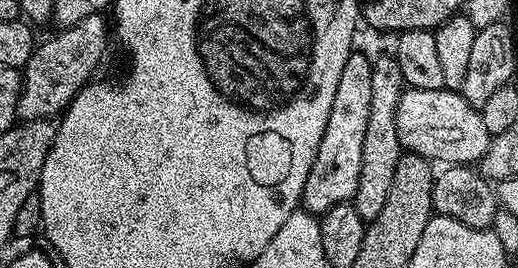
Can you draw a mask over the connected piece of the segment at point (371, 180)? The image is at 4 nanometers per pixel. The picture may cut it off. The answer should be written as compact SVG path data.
M391 53L372 58L372 71L370 72L370 116L366 116L366 136L362 136L362 172L358 172L358 192L352 197L351 203L356 207L358 216L364 218L365 223L375 220L382 206L386 203L386 196L393 183L395 168L398 166L402 147L398 140L398 128L396 127L396 109L398 100L404 95L406 87L402 68L398 68L395 57Z

